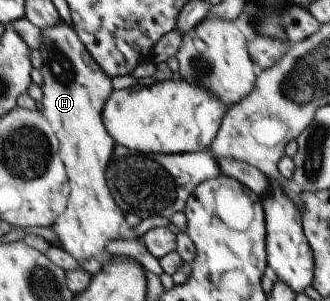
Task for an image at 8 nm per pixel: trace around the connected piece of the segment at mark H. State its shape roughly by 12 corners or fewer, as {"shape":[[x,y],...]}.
{"shape":[[60,20],[39,31],[41,113],[69,182],[50,227],[90,260],[139,239],[104,184],[113,91]]}

